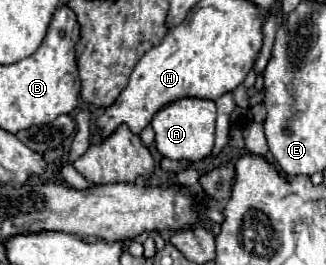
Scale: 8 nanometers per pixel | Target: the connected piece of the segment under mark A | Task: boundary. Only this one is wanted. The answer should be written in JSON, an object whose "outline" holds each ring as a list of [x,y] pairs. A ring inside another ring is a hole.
{"outline":[[[178,99],[154,115],[152,127],[156,133],[156,147],[162,157],[170,161],[196,163],[208,157],[214,149],[216,105],[210,99]]]}

